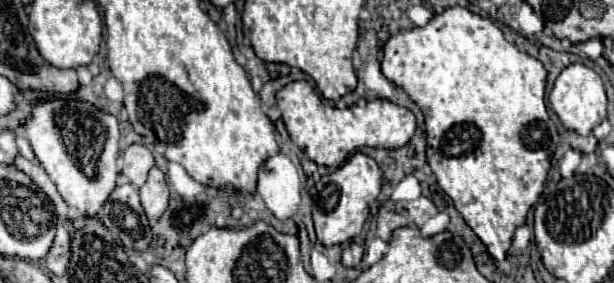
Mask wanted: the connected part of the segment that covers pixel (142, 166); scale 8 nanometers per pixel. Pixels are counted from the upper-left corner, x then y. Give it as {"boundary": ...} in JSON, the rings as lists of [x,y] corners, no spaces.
{"boundary":[[[130,145],[122,153],[122,161],[124,161],[122,173],[130,179],[132,185],[140,187],[142,183],[146,183],[148,171],[154,167],[154,157],[144,145]]]}

